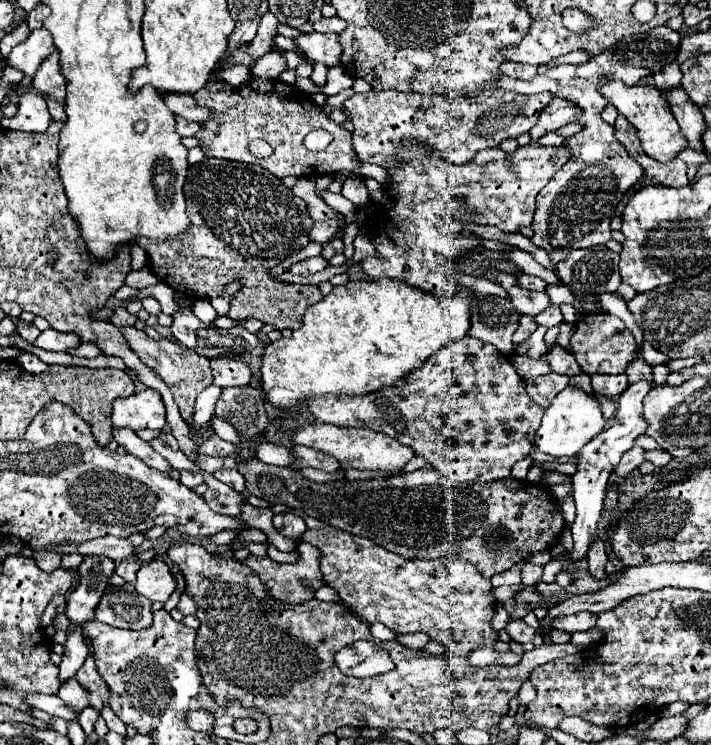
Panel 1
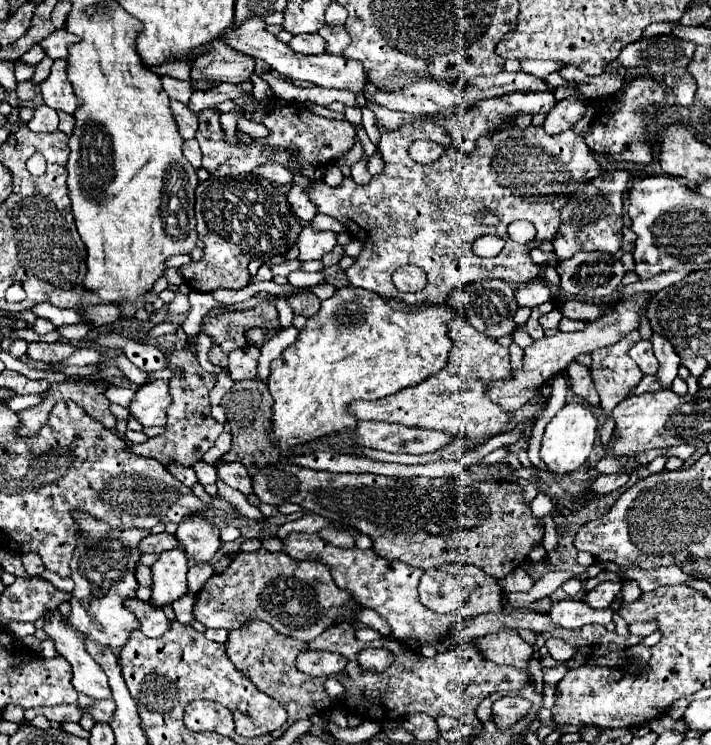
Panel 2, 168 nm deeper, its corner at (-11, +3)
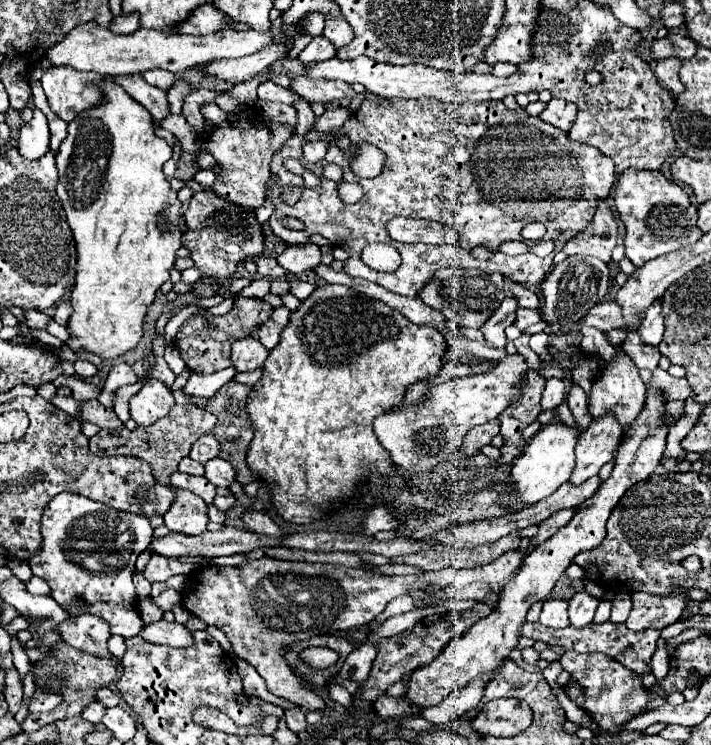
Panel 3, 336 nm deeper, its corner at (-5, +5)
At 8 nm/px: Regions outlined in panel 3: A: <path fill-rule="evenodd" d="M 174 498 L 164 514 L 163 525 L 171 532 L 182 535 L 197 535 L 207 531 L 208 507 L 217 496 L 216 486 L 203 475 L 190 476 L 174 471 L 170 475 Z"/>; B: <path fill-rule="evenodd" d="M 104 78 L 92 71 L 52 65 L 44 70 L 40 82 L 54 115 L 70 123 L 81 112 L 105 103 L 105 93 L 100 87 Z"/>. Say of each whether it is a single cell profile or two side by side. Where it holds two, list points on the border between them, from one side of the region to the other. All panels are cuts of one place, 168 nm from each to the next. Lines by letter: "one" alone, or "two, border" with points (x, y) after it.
A: two, border (173, 489), (175, 487), (188, 489), (208, 506)
B: one

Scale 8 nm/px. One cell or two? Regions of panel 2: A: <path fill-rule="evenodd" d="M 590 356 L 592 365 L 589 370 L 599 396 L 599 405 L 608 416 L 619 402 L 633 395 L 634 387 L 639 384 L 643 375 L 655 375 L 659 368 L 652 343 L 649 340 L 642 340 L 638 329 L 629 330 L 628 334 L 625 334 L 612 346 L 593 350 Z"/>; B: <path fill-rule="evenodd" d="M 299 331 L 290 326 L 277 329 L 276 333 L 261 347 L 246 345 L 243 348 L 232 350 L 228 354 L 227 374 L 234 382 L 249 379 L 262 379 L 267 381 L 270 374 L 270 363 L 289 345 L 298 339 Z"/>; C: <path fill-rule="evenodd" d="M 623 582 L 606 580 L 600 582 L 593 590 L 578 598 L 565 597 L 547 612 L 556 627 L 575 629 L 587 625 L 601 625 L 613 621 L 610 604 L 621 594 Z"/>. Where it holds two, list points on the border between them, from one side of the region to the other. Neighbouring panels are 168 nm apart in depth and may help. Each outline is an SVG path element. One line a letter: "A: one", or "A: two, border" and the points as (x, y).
A: two, border (640, 338), (628, 351), (628, 354), (643, 374)
B: two, border (259, 347), (257, 362), (257, 377)
C: two, border (579, 598), (593, 607), (609, 607)

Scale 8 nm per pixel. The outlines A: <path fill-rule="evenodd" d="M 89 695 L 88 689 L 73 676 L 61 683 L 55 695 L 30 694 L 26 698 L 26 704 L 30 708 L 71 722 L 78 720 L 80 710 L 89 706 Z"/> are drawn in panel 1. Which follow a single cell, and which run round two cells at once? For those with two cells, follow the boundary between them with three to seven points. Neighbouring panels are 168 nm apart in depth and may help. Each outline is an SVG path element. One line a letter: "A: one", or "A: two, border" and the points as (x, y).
A: two, border (55, 694), (69, 707), (79, 710)

